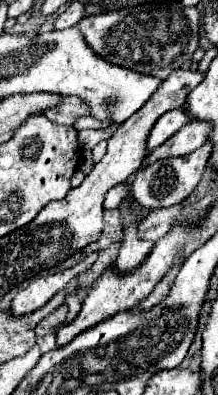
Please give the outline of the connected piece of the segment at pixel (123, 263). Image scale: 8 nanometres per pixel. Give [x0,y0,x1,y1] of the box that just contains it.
[115,200,153,274]

